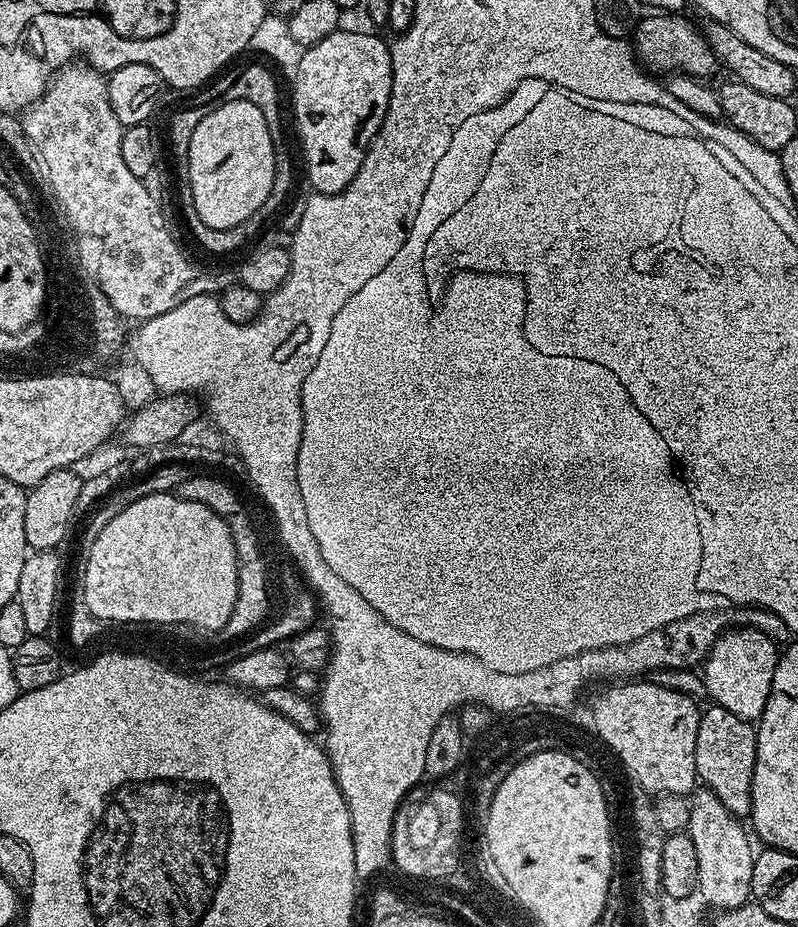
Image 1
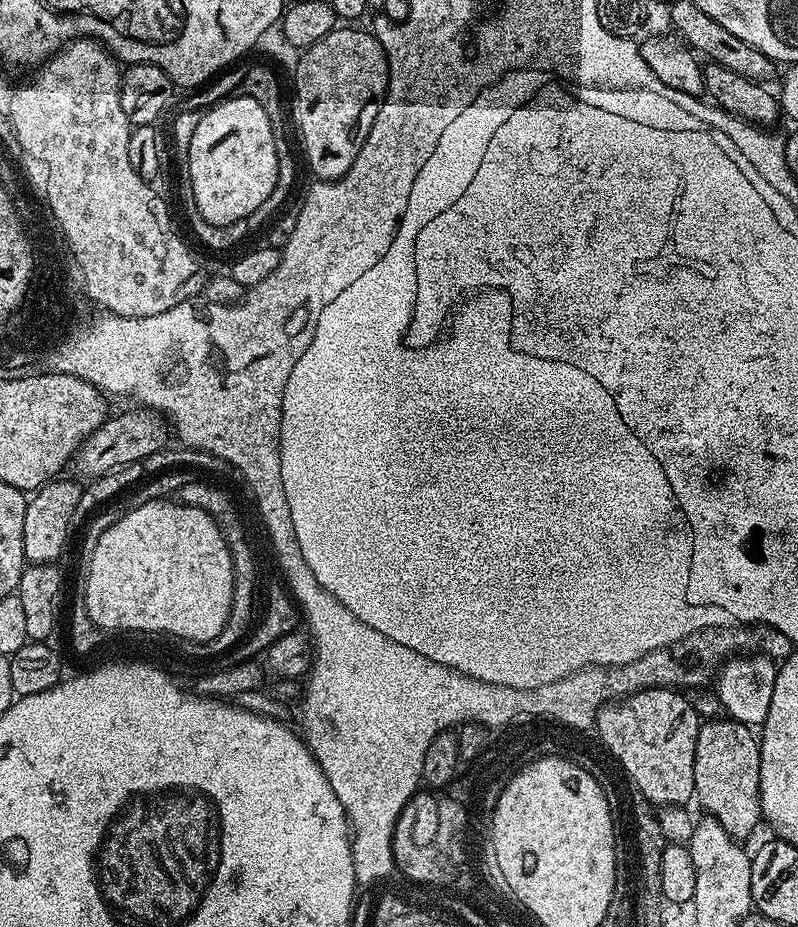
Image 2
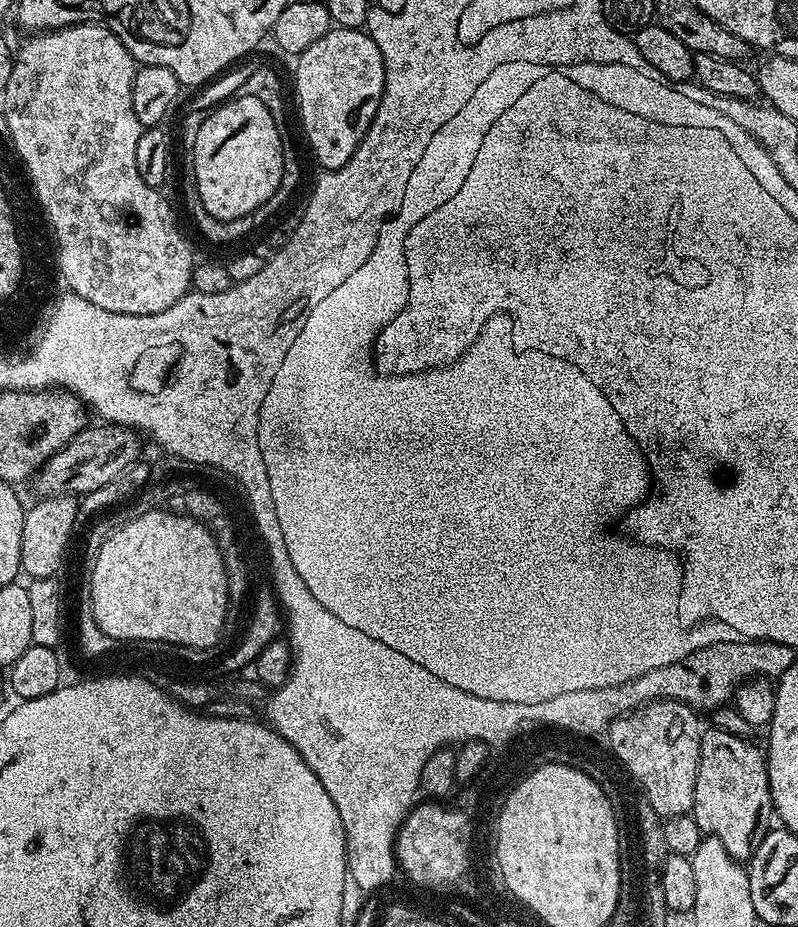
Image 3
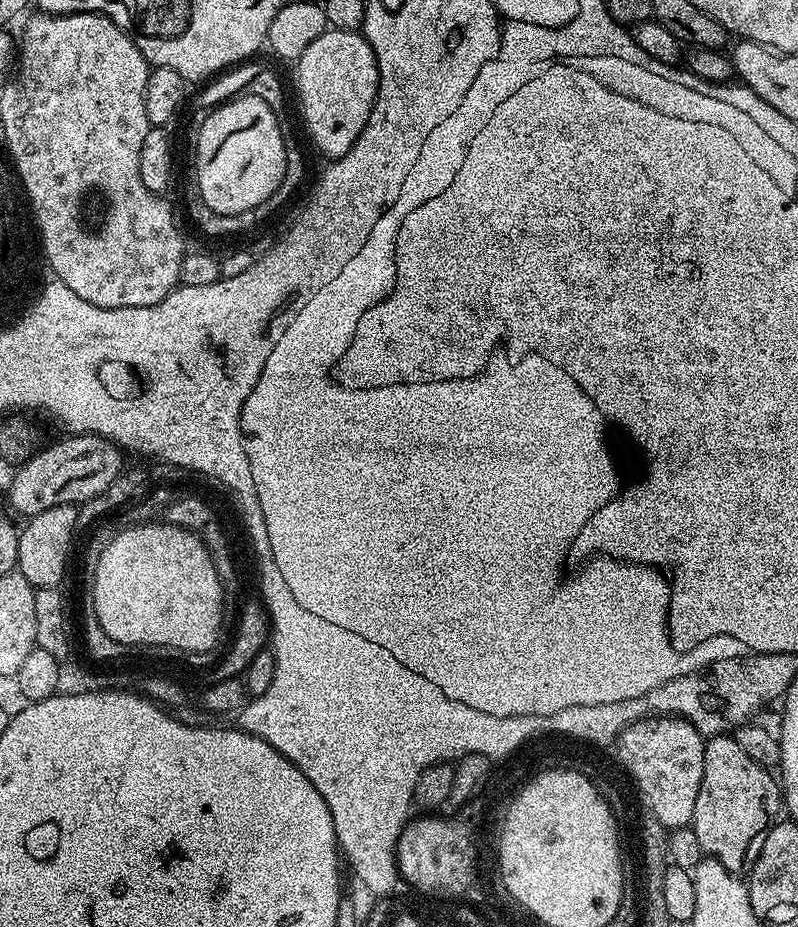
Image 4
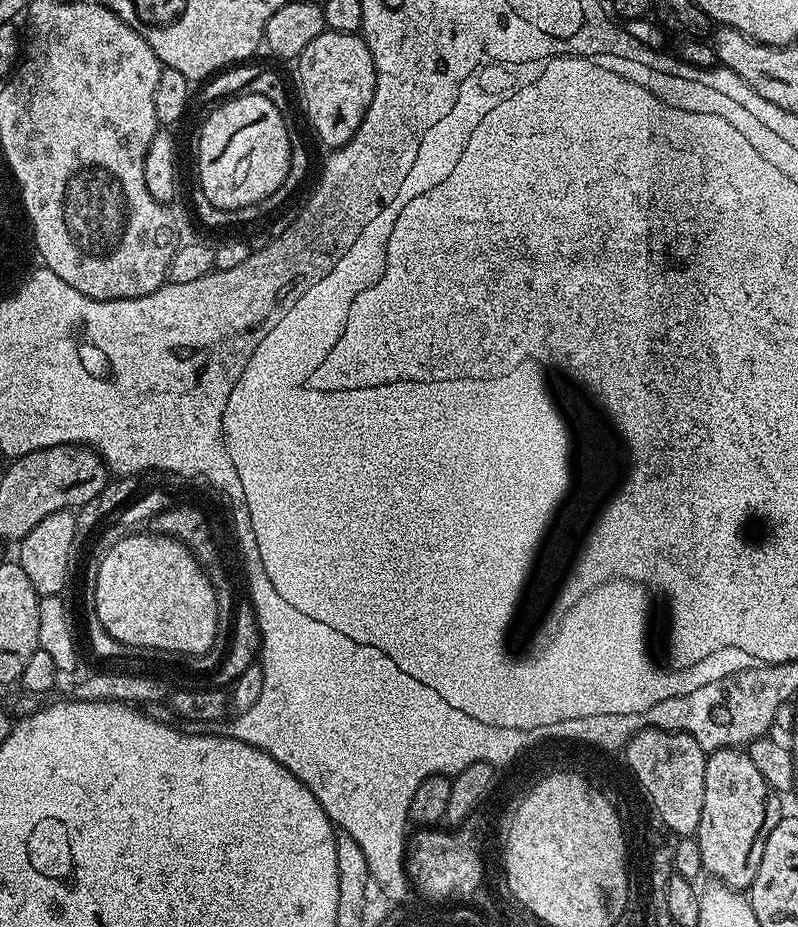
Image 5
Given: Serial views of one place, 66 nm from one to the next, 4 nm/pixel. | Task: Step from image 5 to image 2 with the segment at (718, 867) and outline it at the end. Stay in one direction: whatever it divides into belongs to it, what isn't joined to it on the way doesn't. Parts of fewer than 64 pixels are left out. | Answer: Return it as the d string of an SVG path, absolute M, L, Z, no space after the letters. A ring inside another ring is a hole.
M731 718L705 719L694 750L694 796L733 840L744 842L762 824L760 810L760 742L747 724Z

